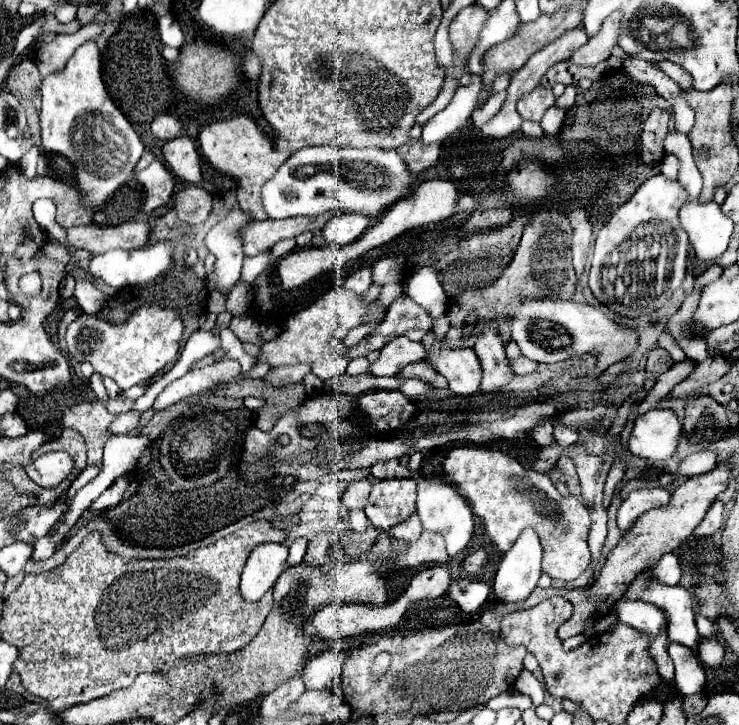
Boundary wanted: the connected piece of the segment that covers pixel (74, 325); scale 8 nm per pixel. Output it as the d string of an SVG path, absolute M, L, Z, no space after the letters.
M154 305L136 309L122 325L110 325L94 315L82 313L68 325L64 339L76 361L90 361L96 373L116 381L120 389L128 389L144 379L150 379L176 359L182 329L184 325L176 309Z

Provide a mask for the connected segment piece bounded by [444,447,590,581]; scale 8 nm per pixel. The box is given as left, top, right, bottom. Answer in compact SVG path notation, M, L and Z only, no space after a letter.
M456 447L444 461L444 473L450 483L470 501L474 515L484 523L486 535L498 553L506 553L526 527L536 529L544 547L542 571L552 579L572 581L588 567L588 527L590 517L586 505L574 495L562 497L552 481L532 469L524 469L518 460L502 451L482 447Z

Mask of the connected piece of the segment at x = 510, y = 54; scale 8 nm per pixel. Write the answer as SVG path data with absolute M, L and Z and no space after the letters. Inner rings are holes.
M580 1L580 9L572 9L572 13L566 13L566 15L560 15L560 17L548 17L548 15L540 15L536 21L530 21L530 23L522 23L520 25L520 31L508 39L508 41L502 41L498 45L494 45L488 55L482 59L482 67L484 67L484 73L482 73L482 91L480 91L480 97L478 97L478 109L488 101L488 93L490 93L490 87L492 87L492 81L498 77L498 75L504 75L504 73L514 73L518 71L536 51L544 49L546 45L550 45L552 41L556 41L558 37L564 35L564 31L568 29L574 29L582 23L582 17L584 17L584 5L586 1Z

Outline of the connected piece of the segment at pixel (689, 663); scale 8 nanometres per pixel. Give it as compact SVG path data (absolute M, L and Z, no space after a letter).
M670 643L668 653L676 667L674 683L678 691L682 695L700 693L706 683L706 671L704 671L704 665L700 663L700 657L692 653L692 649L684 649L684 645L680 643Z

